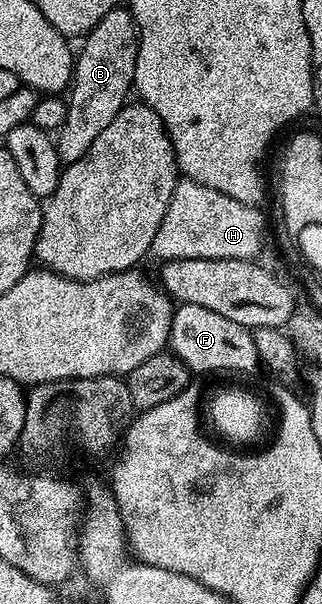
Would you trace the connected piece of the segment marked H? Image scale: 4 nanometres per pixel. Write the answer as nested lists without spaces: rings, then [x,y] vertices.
[[[183,178],[177,182],[166,217],[162,219],[158,232],[154,235],[154,241],[151,242],[151,254],[163,262],[182,259],[255,260],[264,237],[264,217],[259,211],[260,209],[253,204],[235,201],[224,193],[210,189],[209,186]]]

